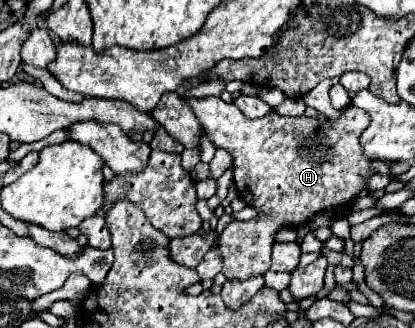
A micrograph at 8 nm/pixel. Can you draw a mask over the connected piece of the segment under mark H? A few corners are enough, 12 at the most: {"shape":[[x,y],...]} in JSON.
{"shape":[[184,99],[264,215],[218,239],[226,279],[270,269],[274,233],[348,203],[372,175],[338,121],[244,117]]}

